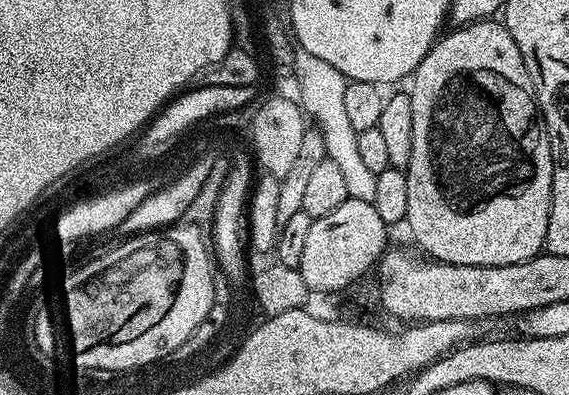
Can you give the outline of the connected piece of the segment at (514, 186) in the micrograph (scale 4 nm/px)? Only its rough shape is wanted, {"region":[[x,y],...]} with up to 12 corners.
{"region":[[503,21],[410,75],[429,259],[544,250],[552,146]]}

